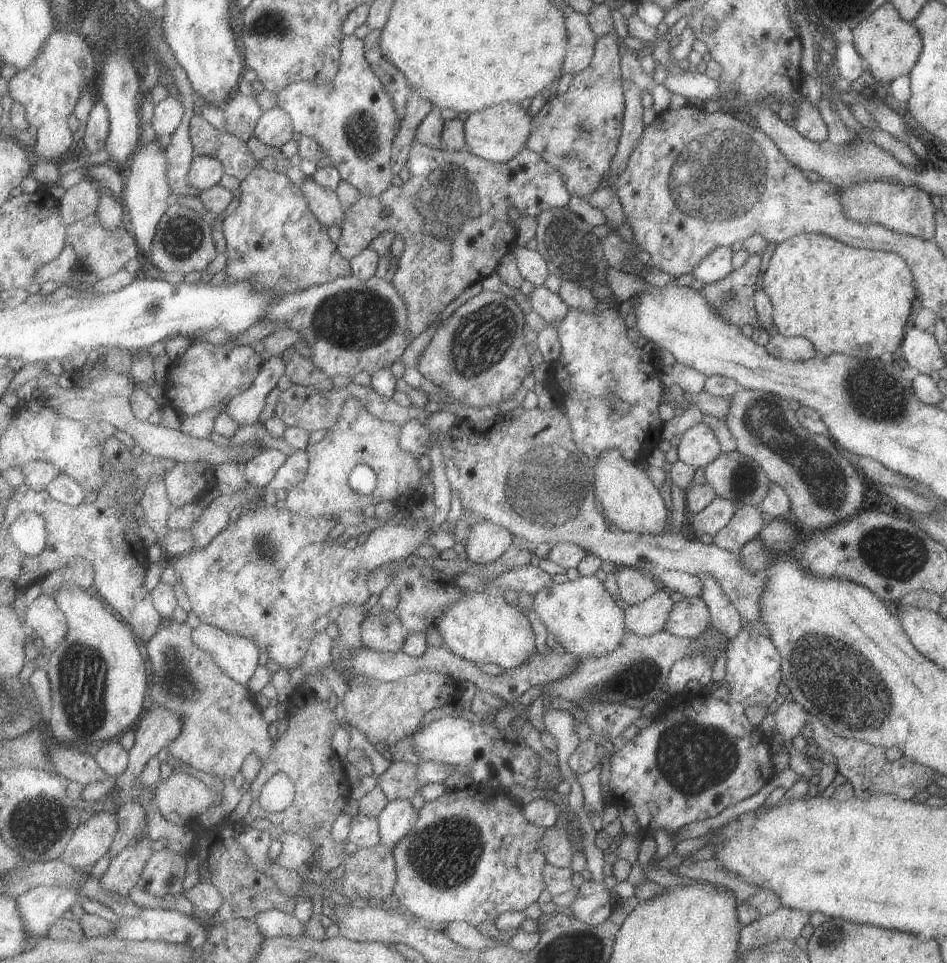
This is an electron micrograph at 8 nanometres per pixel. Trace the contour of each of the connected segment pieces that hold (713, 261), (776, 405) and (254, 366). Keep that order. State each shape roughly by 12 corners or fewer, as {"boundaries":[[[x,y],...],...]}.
{"boundaries":[[[729,247],[710,250],[691,269],[705,285],[726,277],[732,268]],[[739,388],[736,452],[785,491],[803,533],[865,507],[861,474],[784,398]],[[192,341],[167,401],[196,415],[253,386],[254,345]]]}

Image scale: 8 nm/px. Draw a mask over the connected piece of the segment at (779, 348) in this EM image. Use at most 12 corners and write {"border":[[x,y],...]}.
{"border":[[770,335],[767,354],[786,361],[806,361],[817,355],[803,337]]}

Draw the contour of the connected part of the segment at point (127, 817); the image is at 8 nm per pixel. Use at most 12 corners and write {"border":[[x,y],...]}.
{"border":[[126,802],[117,812],[120,829],[108,852],[119,856],[148,826],[145,807]]}

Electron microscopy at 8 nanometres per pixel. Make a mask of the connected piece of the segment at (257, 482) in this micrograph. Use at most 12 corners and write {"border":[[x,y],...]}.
{"border":[[265,449],[246,462],[244,477],[267,488],[291,452]]}

